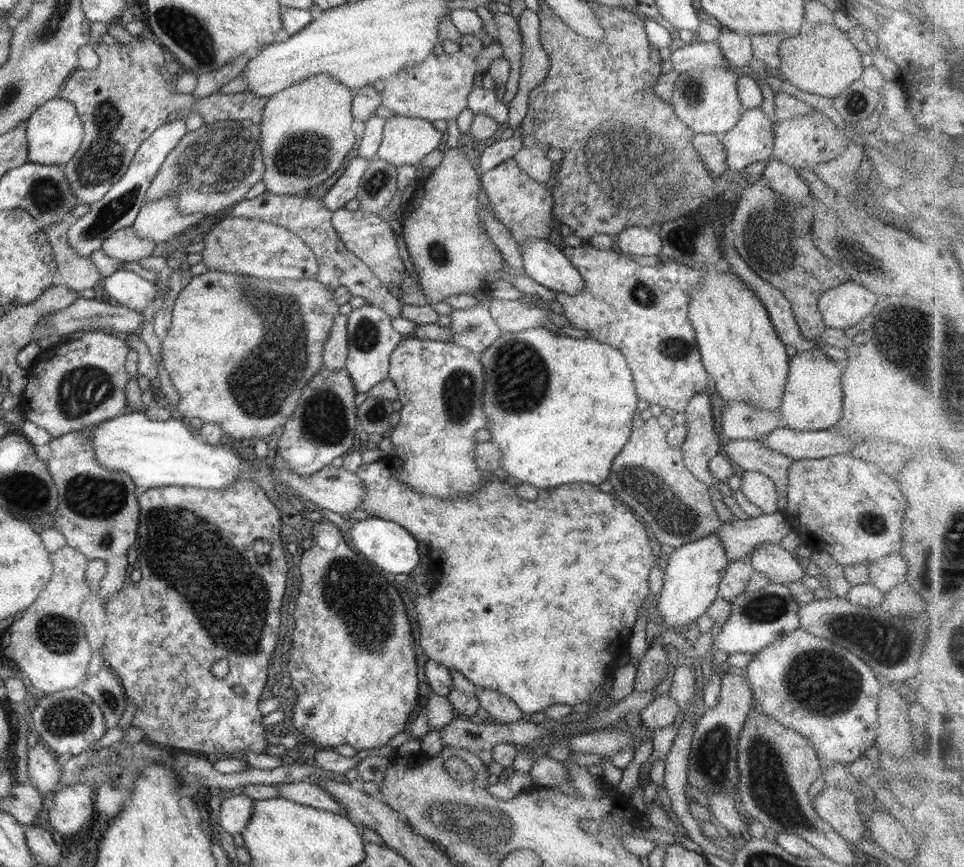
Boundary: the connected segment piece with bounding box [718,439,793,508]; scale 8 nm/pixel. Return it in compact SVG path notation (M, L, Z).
M757 439L729 440L719 446L719 453L730 462L735 462L744 471L755 471L763 474L776 487L778 504L781 508L785 504L787 469L793 462L779 452L775 452Z

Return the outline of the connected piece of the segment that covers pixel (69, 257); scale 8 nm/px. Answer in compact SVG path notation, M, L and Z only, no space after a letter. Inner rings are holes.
M65 214L59 222L45 224L42 230L54 254L58 282L69 291L80 292L93 289L102 277L89 257L75 254L67 244L67 229L76 219L71 214Z

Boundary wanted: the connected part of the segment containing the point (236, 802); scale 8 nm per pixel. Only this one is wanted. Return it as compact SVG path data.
M229 795L221 800L218 812L218 826L231 836L241 834L251 816L253 800L241 795Z

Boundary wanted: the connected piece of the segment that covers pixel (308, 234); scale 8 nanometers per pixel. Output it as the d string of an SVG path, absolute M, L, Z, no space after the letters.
M263 191L252 199L241 199L231 206L229 216L235 218L255 218L259 222L269 222L275 226L283 226L285 230L293 232L307 248L313 252L318 263L315 280L323 284L329 293L337 287L346 288L351 297L362 298L365 302L380 308L393 318L399 316L402 303L393 297L382 282L357 258L345 248L339 240L339 235L331 226L330 218L332 212L327 210L321 200L306 199L305 196L276 195L269 191Z

